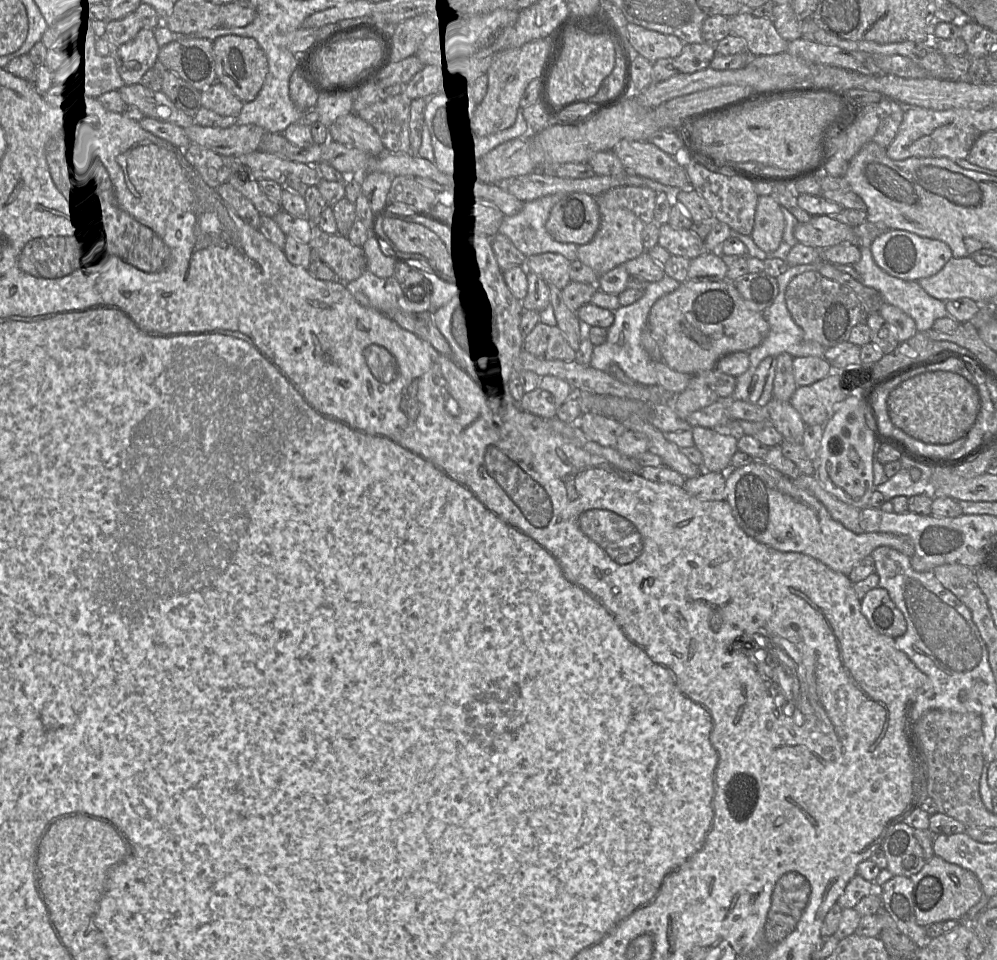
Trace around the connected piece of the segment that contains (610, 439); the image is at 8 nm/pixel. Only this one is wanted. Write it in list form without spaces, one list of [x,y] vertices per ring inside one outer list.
[[[583,412],[577,424],[589,439],[605,447],[615,447],[618,438],[626,431],[620,421],[590,412]]]

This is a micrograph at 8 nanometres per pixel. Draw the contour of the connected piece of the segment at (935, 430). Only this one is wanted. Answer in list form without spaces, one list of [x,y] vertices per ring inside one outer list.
[[[926,371],[901,382],[889,394],[892,423],[909,436],[928,444],[950,444],[966,437],[980,410],[977,388],[952,371]]]

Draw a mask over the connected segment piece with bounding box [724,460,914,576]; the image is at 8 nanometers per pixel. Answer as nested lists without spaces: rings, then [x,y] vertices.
[[[763,461],[730,469],[726,473],[725,497],[740,528],[751,538],[781,552],[797,552],[815,558],[846,576],[880,546],[893,548],[911,558],[914,546],[907,536],[888,533],[855,534],[835,521],[813,495],[797,488],[792,479]]]

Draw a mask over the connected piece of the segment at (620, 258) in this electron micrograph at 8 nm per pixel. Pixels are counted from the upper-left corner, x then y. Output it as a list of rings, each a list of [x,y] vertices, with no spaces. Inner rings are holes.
[[[596,196],[600,211],[600,225],[594,238],[587,244],[578,246],[578,259],[590,267],[600,278],[613,268],[640,256],[644,251],[642,231],[645,223],[632,211],[625,208],[608,208],[601,196]]]

